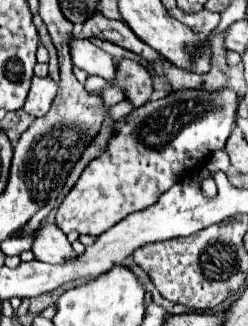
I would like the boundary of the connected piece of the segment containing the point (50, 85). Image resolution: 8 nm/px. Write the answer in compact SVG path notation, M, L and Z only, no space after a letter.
M33 77L33 83L31 83L31 89L29 89L27 101L23 105L23 111L33 115L33 117L41 117L49 111L49 105L55 99L55 95L57 95L55 81L51 81L49 77L43 77L43 79Z

